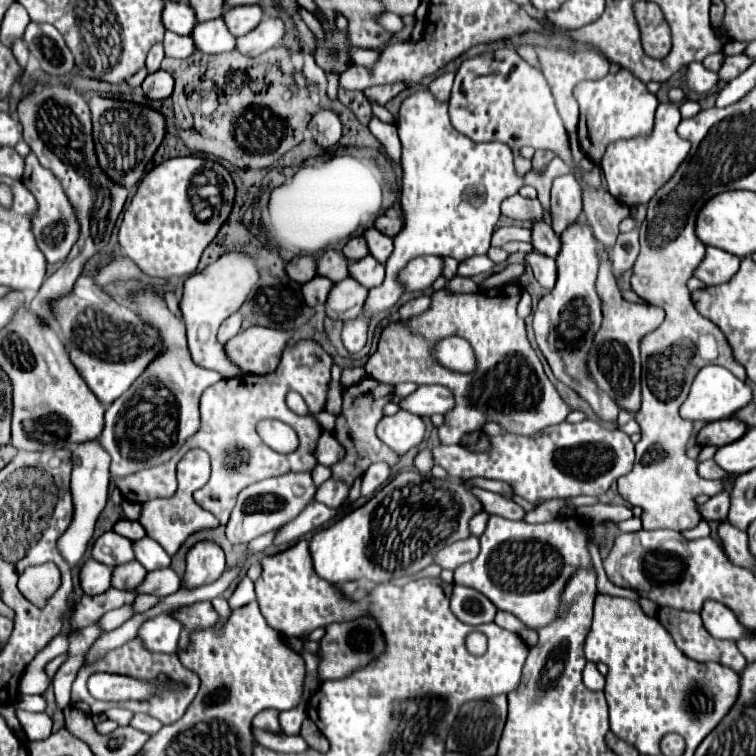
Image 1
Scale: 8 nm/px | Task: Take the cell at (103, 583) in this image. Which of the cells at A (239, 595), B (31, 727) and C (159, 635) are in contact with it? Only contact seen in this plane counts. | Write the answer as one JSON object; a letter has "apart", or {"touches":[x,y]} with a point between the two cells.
{"A":"apart","B":"apart","C":"apart"}

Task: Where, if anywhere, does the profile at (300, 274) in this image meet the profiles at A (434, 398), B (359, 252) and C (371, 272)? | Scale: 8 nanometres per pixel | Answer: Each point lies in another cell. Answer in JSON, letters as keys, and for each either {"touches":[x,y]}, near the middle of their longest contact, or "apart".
{"A":"apart","B":"apart","C":"apart"}

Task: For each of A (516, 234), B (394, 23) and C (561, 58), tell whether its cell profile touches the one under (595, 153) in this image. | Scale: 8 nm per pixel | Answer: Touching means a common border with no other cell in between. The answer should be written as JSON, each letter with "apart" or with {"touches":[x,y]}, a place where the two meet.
{"A":"apart","B":"apart","C":{"touches":[586,80]}}

